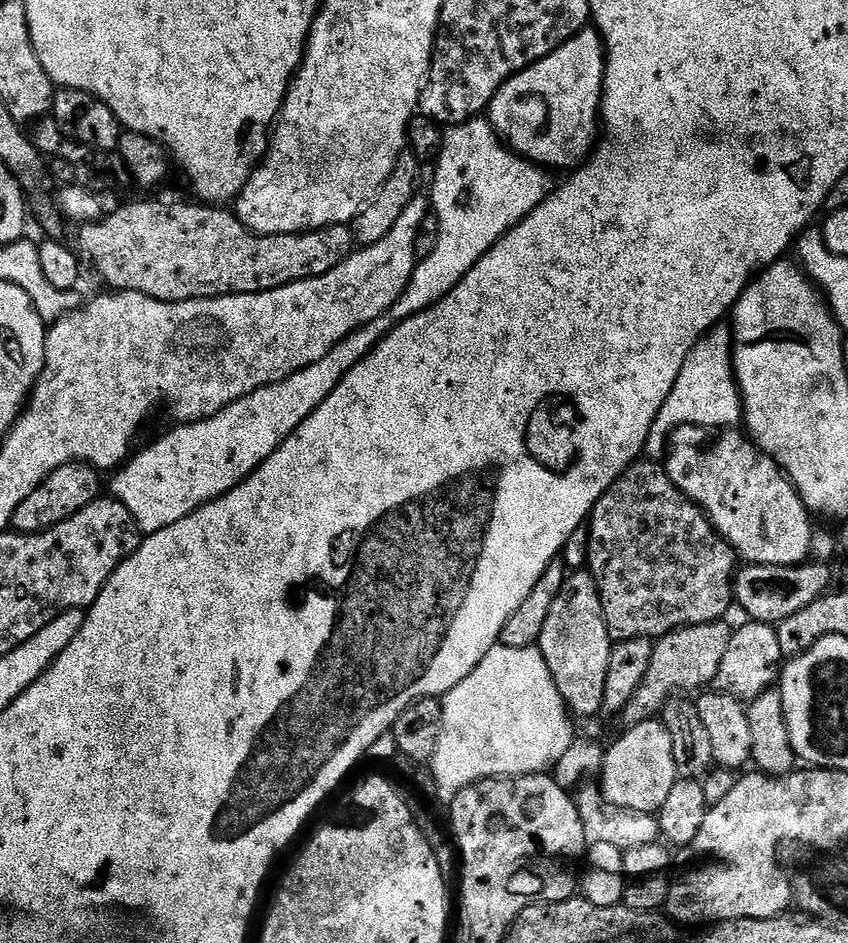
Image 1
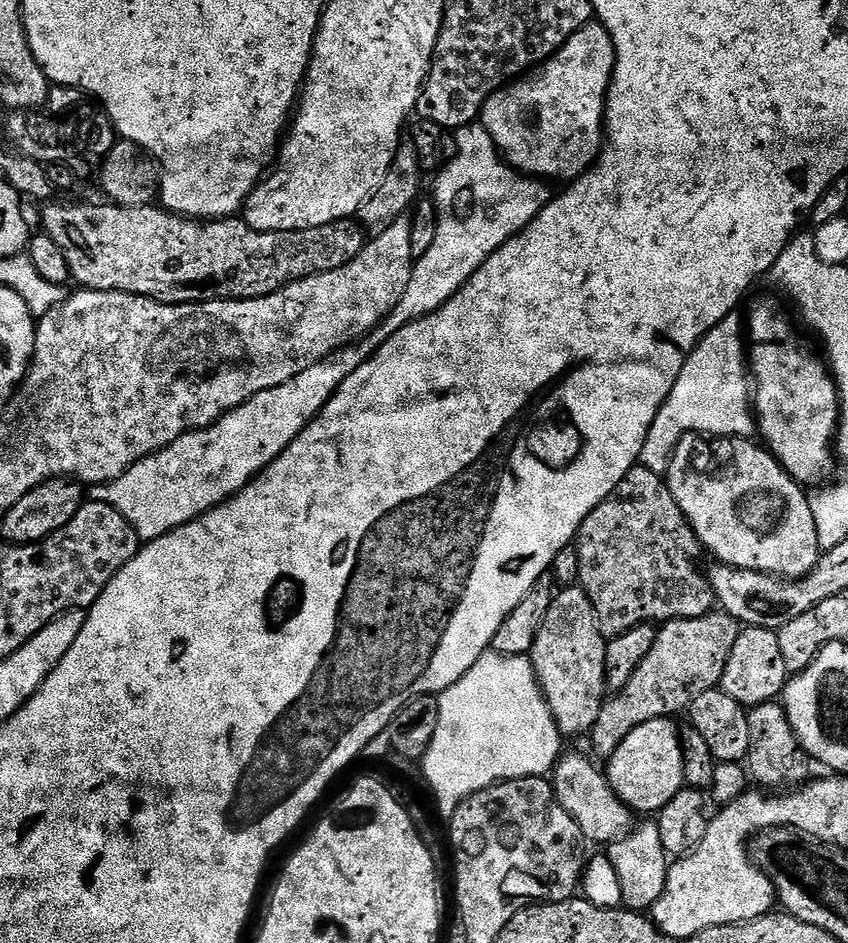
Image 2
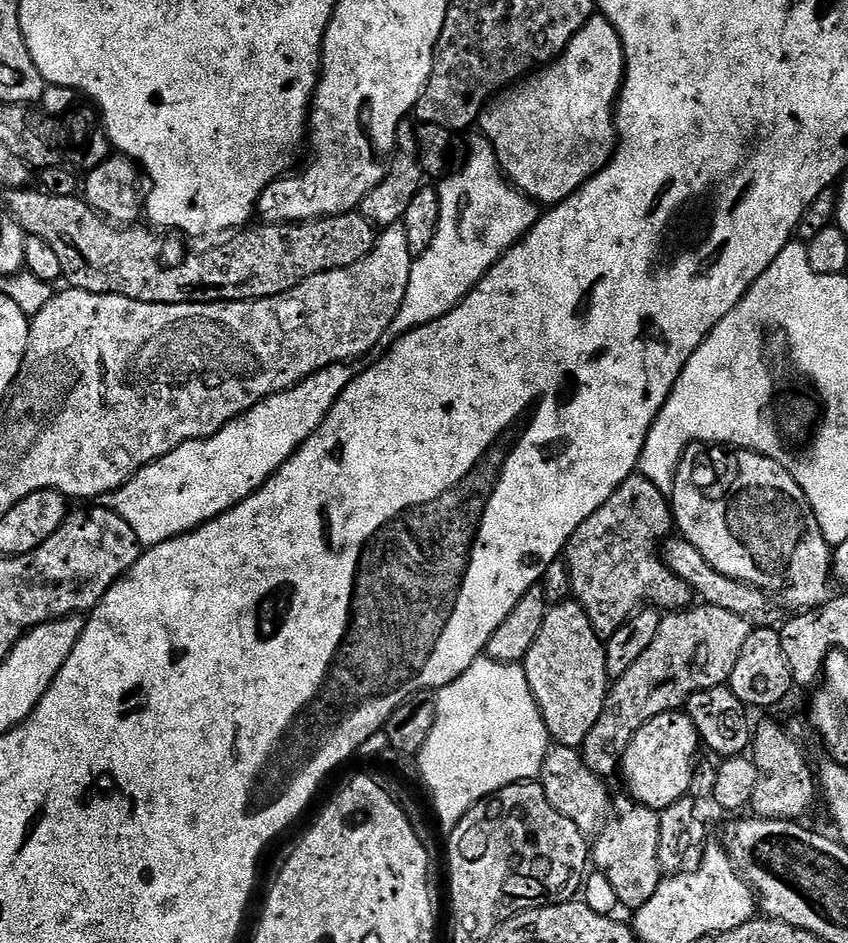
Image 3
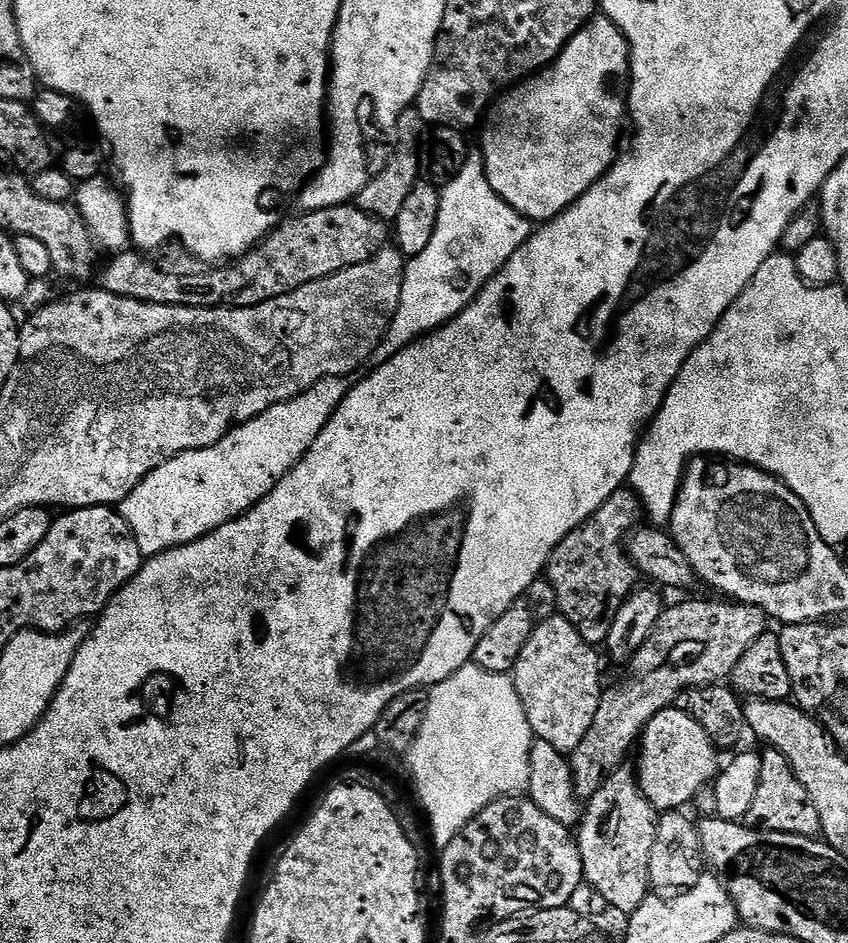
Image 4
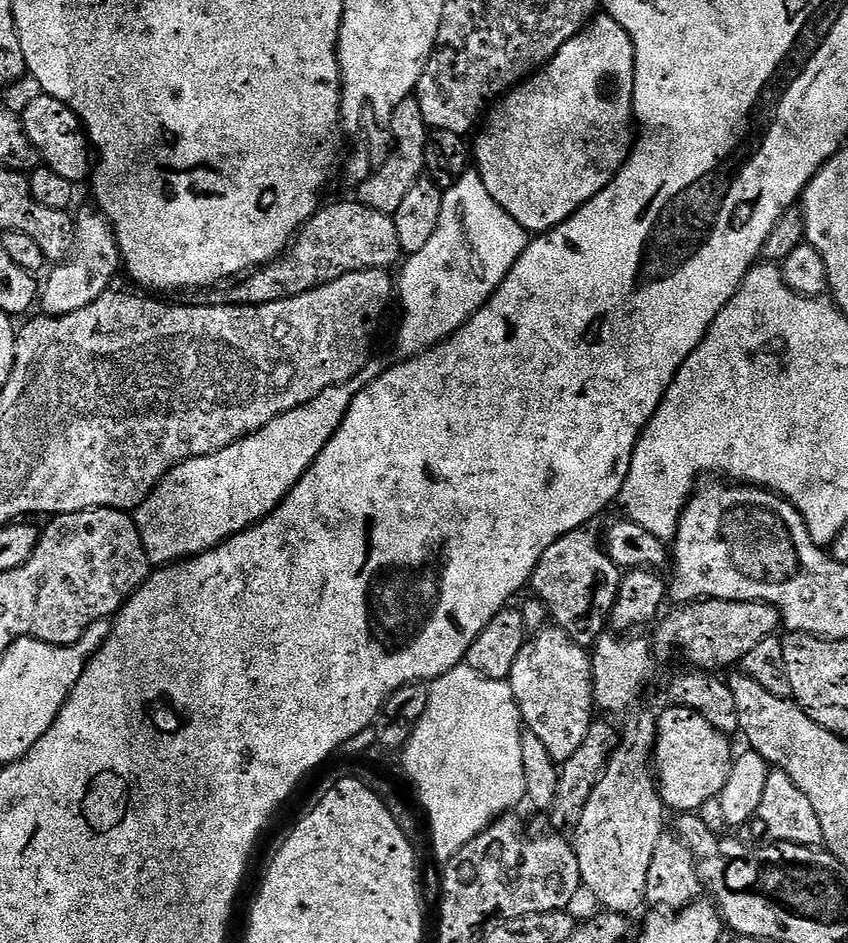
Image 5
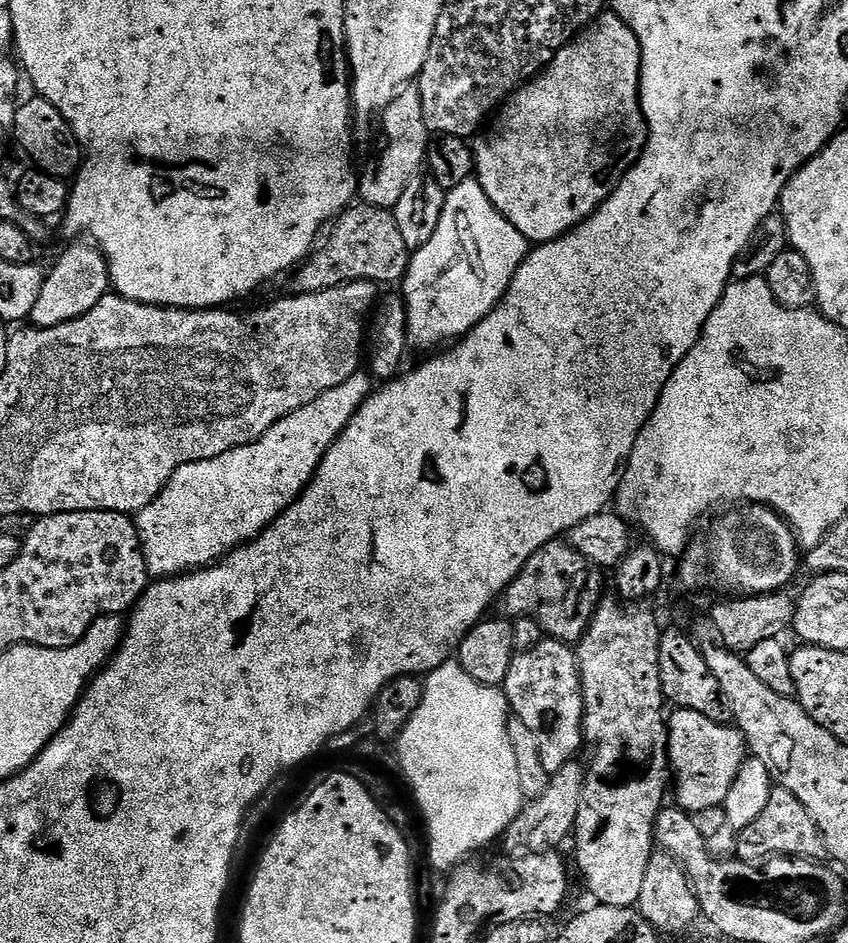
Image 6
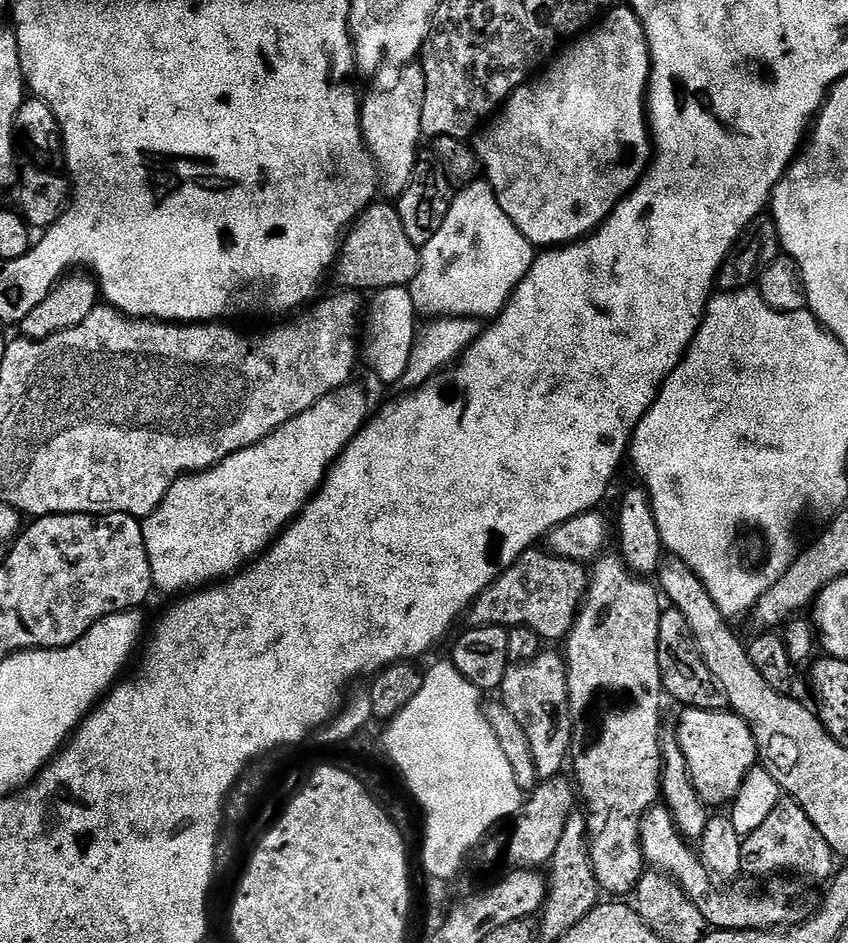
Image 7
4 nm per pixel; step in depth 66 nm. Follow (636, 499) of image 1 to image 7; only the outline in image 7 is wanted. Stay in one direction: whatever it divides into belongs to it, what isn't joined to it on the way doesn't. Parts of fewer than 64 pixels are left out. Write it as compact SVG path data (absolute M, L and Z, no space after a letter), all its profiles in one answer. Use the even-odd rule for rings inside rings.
M529 550L519 556L509 568L503 569L500 575L478 599L472 603L472 607L466 613L467 623L474 628L529 628L538 634L541 641L563 641L572 633L572 627L576 621L576 615L580 613L580 605L584 602L584 596L588 592L590 572L585 565L558 558L547 551Z

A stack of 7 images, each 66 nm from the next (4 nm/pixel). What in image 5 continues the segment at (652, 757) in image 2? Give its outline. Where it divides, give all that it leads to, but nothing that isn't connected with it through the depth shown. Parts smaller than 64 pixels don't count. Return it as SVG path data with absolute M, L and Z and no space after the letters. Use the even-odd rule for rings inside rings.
M668 706L664 713L659 713L656 721L654 771L665 809L672 811L673 808L676 814L696 814L704 802L719 797L720 791L726 786L726 778L730 778L734 759L734 751L728 745L728 740L725 733L714 730L714 726L710 726L710 722L706 722L706 718L697 712Z

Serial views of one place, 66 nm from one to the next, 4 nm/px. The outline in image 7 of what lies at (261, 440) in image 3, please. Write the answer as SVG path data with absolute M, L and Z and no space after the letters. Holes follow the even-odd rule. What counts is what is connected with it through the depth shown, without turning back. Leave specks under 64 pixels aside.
M349 382L337 392L326 394L314 402L310 410L290 418L290 422L262 438L262 442L230 454L230 458L205 472L189 472L187 476L176 479L164 501L143 521L144 541L155 589L173 596L191 594L223 581L251 564L315 496L336 459L369 419L367 394L356 382Z

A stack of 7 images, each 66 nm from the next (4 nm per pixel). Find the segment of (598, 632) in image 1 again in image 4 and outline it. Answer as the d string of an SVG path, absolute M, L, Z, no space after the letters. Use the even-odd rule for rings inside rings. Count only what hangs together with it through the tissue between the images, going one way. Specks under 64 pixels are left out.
M557 614L537 623L510 673L518 694L524 699L533 737L550 742L559 752L571 754L578 742L582 742L586 730L590 730L594 714L598 714L606 681L600 673L600 656L596 652L599 651L578 634L565 616Z

